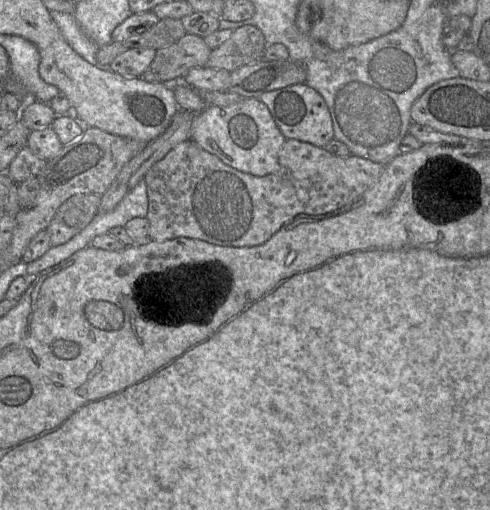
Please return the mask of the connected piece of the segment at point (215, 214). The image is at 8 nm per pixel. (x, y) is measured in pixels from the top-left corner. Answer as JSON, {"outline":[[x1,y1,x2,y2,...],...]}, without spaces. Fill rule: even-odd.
{"outline":[[192,140,170,150,147,171,149,240,174,238,199,239,212,244,252,247,265,243,277,231,298,216,319,216,350,204,380,179,384,166,358,156,335,156,324,147,299,140,286,140,278,156,279,168,272,174,256,177,225,164]]}

